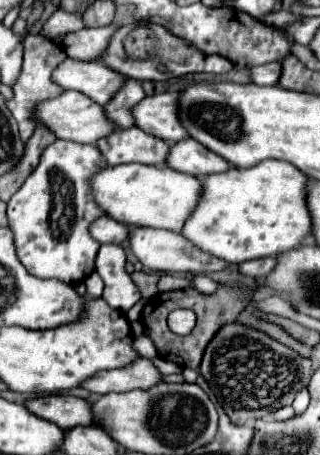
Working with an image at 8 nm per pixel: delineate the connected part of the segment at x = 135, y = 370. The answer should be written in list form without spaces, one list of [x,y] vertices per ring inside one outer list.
[[[137,359],[133,365],[127,365],[125,369],[111,369],[109,373],[97,373],[97,377],[91,377],[91,381],[85,381],[81,385],[83,389],[103,395],[111,391],[131,391],[131,389],[149,389],[155,383],[161,381],[161,373],[155,369],[155,365],[149,359]]]

